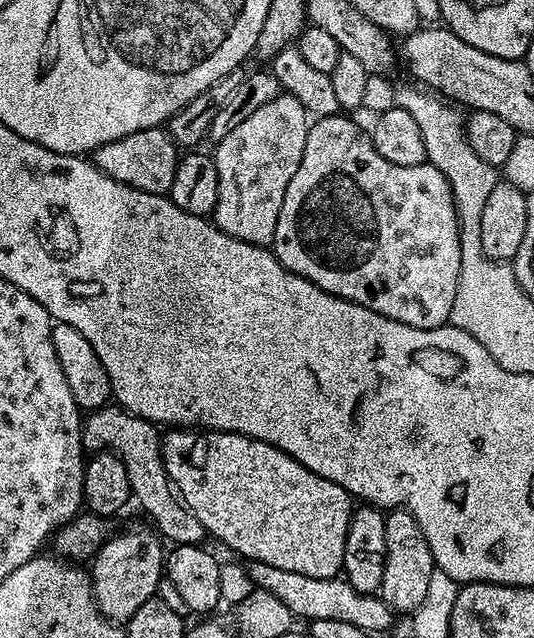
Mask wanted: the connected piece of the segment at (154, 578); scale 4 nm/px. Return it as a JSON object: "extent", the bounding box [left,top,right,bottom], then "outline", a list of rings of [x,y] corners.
{"extent":[91,527,167,621],"outline":[[[137,527],[134,531],[123,532],[122,535],[114,534],[91,560],[93,596],[98,609],[108,619],[128,621],[135,613],[135,609],[143,605],[143,601],[156,596],[157,587],[163,578],[167,555],[164,550],[161,552],[162,540],[152,530],[150,531],[145,527]]]}

